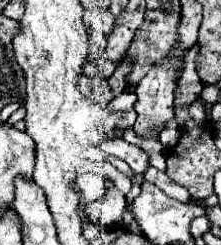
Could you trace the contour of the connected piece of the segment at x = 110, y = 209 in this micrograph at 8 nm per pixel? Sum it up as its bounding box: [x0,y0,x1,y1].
[85,184,125,228]

